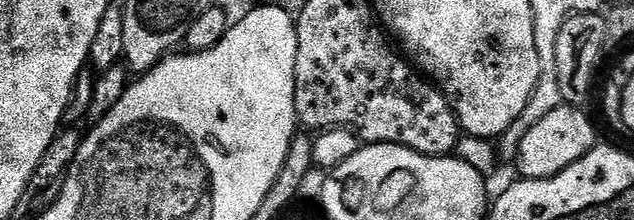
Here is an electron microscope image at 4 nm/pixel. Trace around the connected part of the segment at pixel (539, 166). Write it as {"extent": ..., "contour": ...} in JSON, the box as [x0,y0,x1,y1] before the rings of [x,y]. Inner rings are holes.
{"extent":[516,106,596,179],"contour":[[[578,106],[557,108],[552,110],[552,114],[540,118],[540,122],[536,122],[536,126],[532,126],[532,130],[528,130],[528,134],[524,134],[516,157],[517,175],[521,179],[552,178],[556,174],[568,170],[568,166],[572,166],[572,162],[580,162],[580,158],[584,158],[584,154],[588,154],[596,147],[594,124],[582,111],[583,109]]]}

